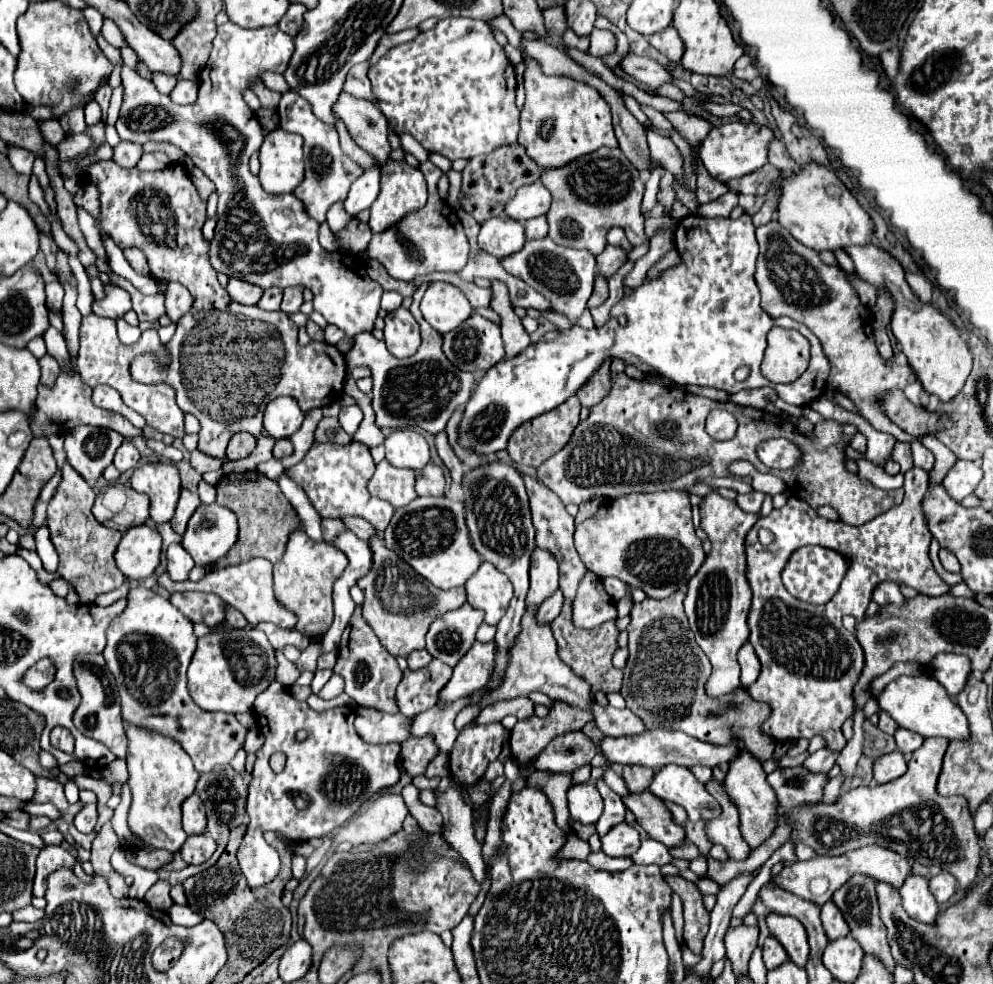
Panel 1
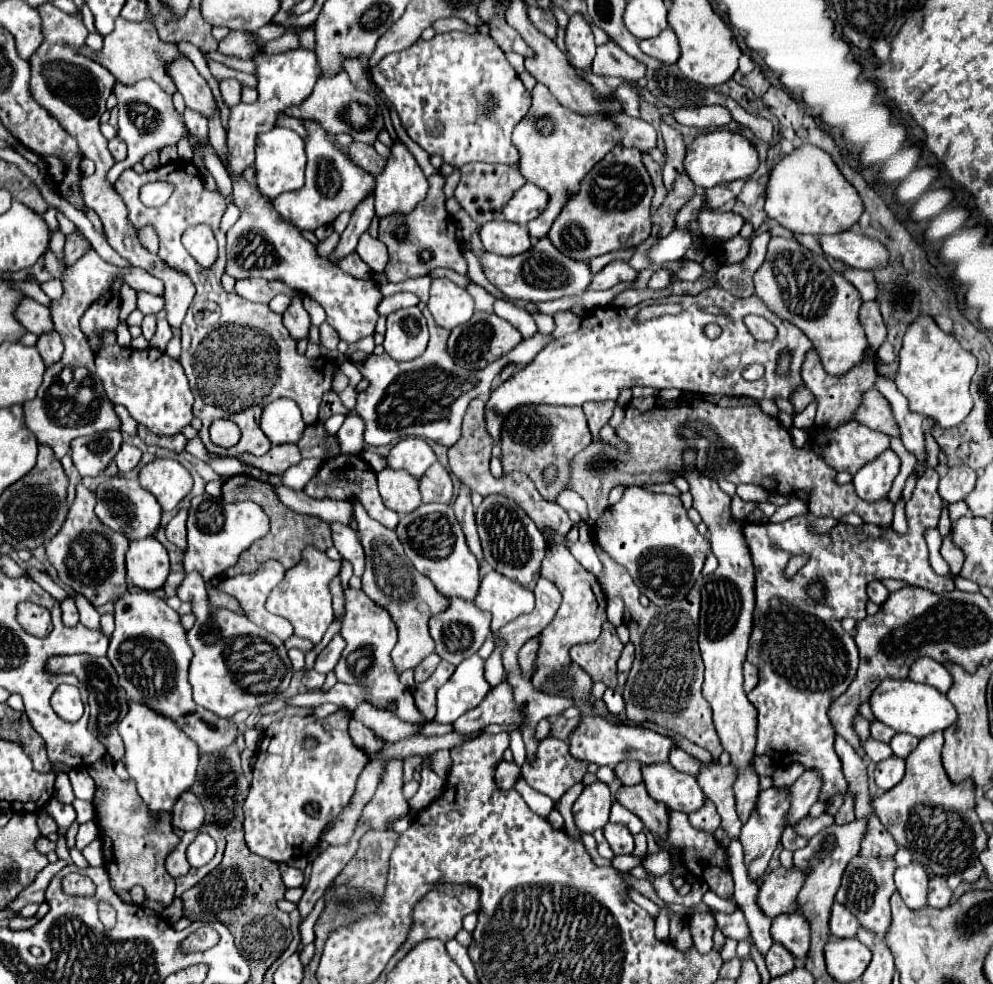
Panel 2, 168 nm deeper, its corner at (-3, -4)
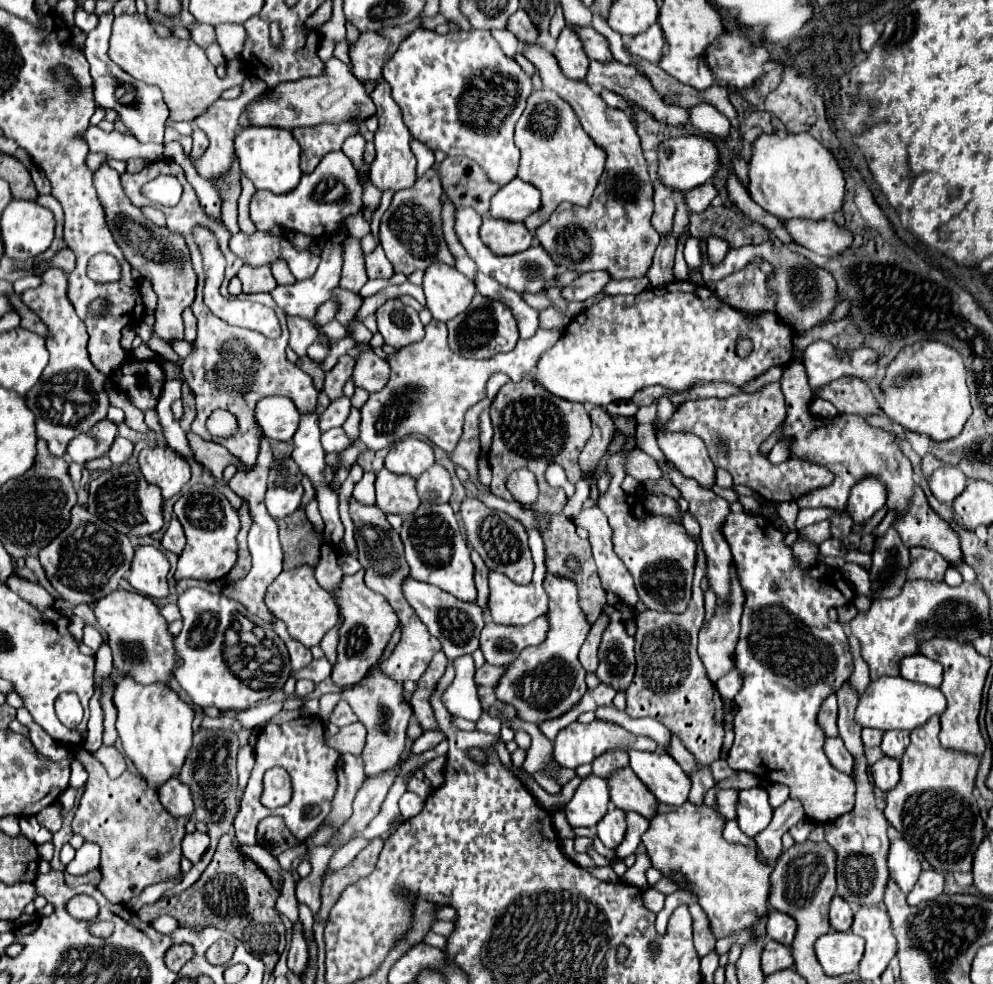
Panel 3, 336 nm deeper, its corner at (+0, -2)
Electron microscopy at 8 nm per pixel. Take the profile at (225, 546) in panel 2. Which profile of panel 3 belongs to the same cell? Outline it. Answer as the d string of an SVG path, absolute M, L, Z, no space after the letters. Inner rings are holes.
M194 484L182 492L174 504L174 516L180 520L186 534L186 548L178 558L174 578L196 578L214 582L224 578L236 564L236 534L240 530L238 512L230 506L224 494L216 494L216 488L206 484Z

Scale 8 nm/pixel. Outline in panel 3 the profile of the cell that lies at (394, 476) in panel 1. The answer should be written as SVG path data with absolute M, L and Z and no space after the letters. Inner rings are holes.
M386 468L376 476L376 506L384 514L412 514L420 506L416 480L412 476L396 476Z

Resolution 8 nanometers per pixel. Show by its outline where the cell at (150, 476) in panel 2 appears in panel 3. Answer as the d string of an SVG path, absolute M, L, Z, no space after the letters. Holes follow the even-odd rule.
M148 446L138 454L144 478L160 486L164 500L172 498L190 480L190 464L168 446Z

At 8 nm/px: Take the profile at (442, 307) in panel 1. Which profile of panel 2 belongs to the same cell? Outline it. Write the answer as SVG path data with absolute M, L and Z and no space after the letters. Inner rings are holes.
M435 278L427 308L441 328L453 330L473 316L473 298L449 278Z

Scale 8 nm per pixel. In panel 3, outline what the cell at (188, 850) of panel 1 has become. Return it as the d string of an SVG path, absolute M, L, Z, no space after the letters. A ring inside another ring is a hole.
M198 830L196 832L190 832L182 840L182 854L192 864L196 864L202 858L202 854L208 850L208 844L210 844L210 838L206 834L202 834Z

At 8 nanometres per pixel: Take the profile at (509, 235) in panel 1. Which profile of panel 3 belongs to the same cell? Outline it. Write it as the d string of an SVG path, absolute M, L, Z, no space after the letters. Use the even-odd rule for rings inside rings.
M486 216L480 228L482 242L498 256L510 256L524 252L532 246L532 234L520 222L496 220Z

